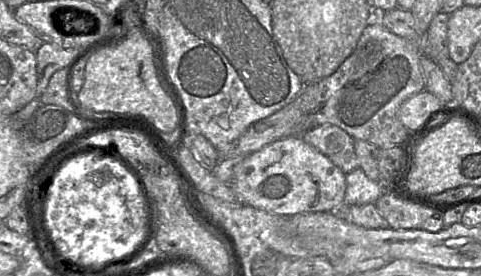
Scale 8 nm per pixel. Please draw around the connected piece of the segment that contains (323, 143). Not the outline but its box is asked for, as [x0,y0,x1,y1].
[302,125,359,174]

